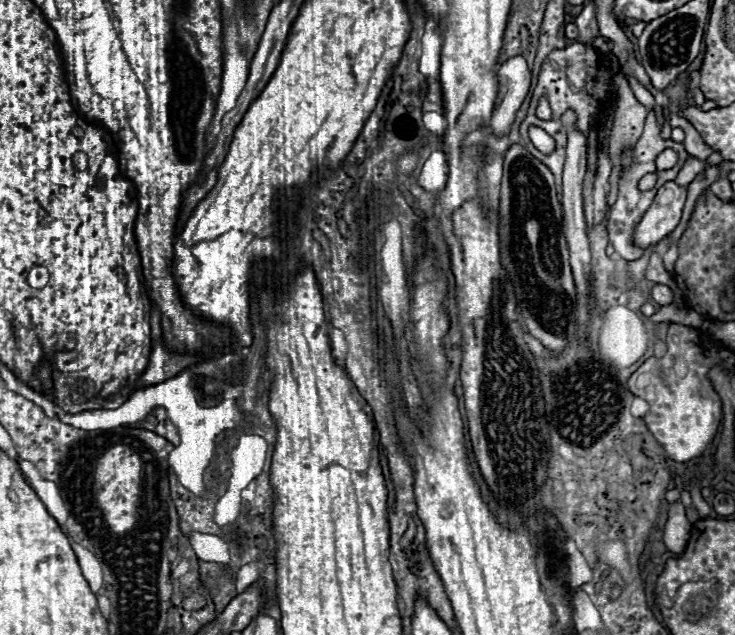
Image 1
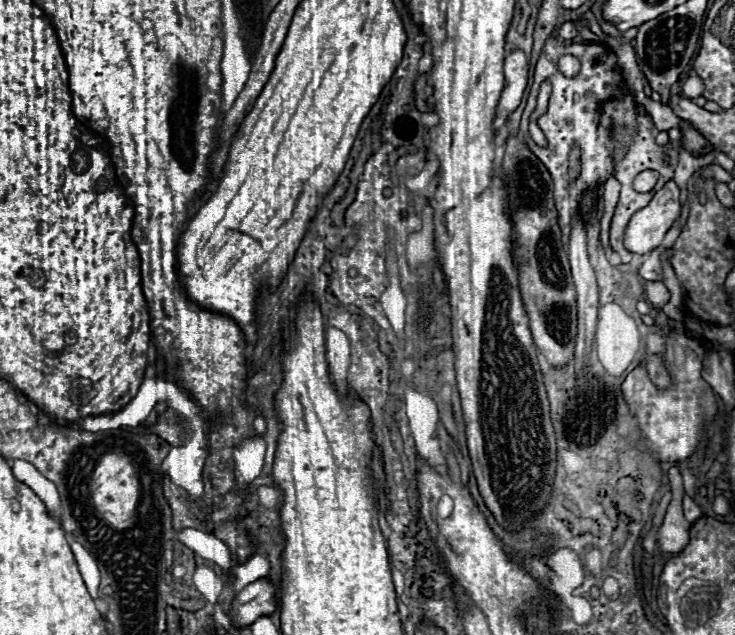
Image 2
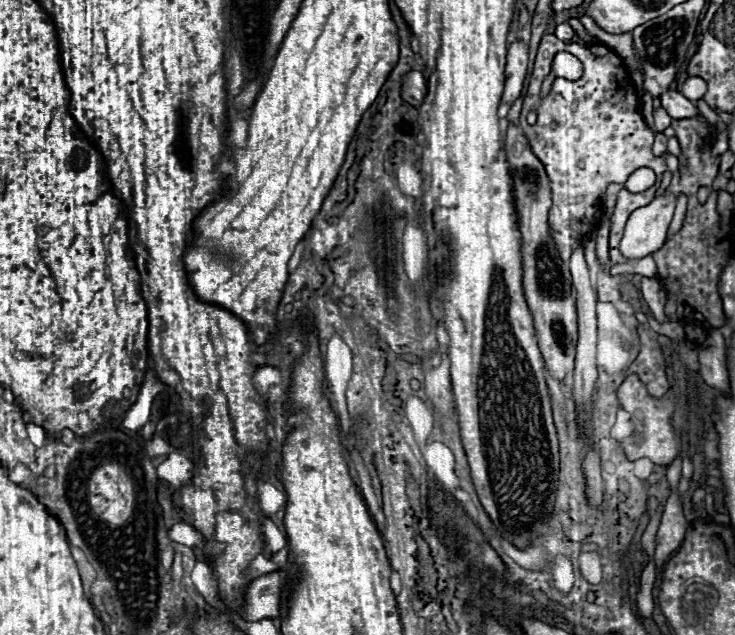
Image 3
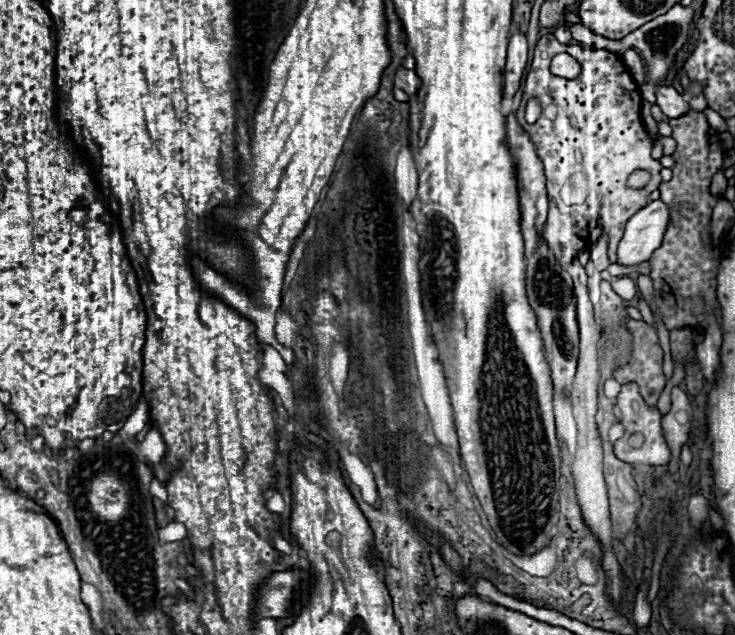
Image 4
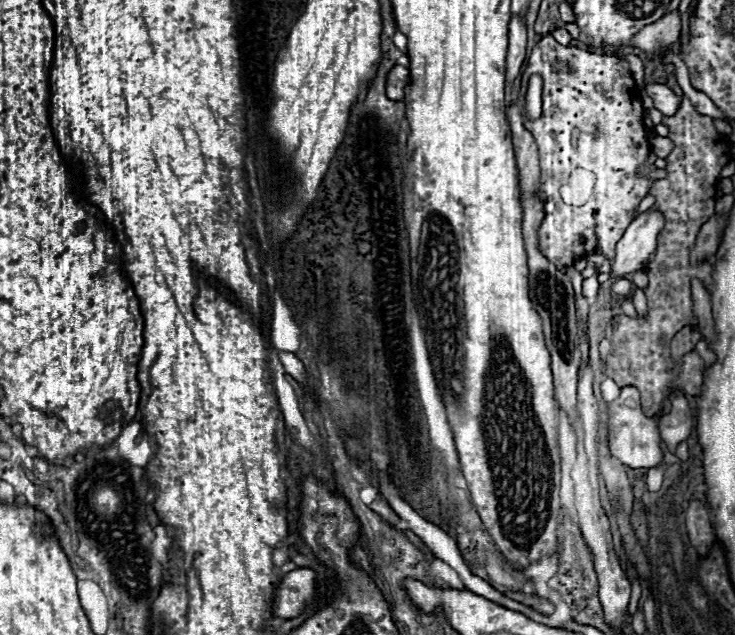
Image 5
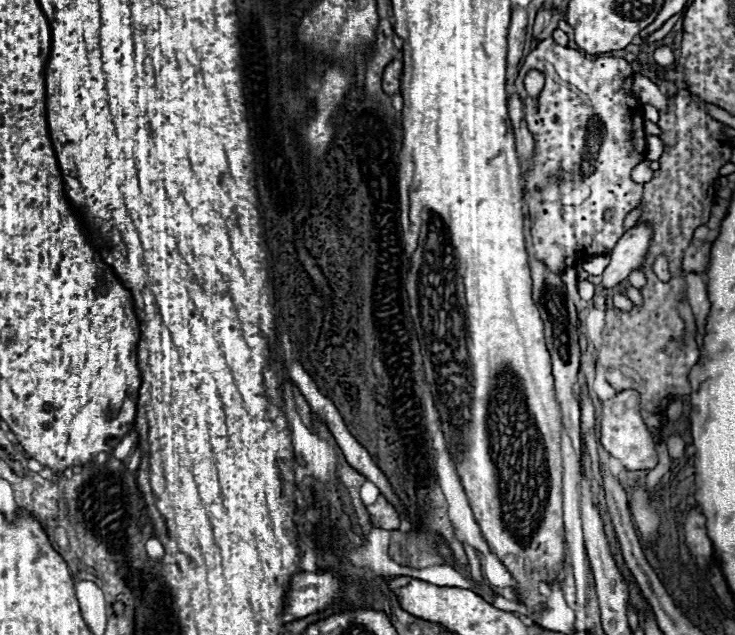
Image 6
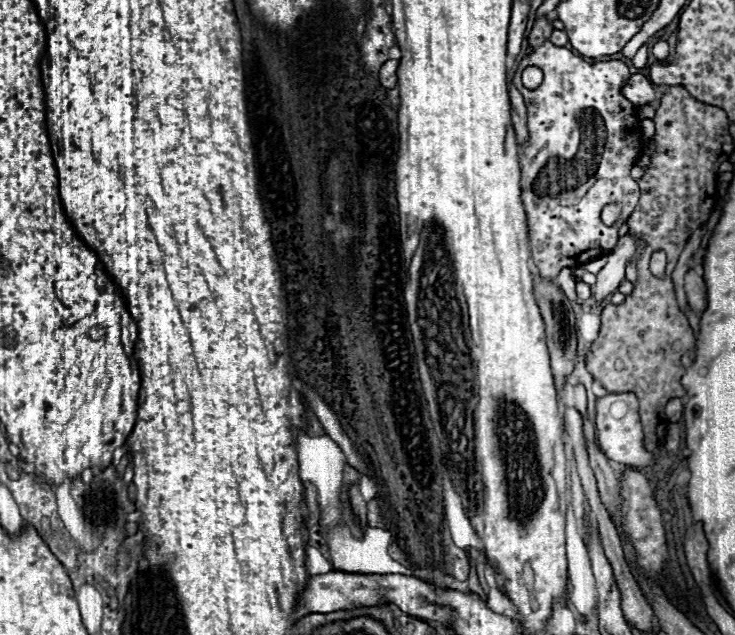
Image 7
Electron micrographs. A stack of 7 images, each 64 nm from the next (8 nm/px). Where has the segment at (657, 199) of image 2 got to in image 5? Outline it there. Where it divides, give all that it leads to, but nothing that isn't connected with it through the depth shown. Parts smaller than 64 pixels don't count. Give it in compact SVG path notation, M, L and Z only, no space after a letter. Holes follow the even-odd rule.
M650 208L636 216L618 240L616 258L612 262L612 278L622 278L630 272L642 270L656 250L658 234L664 228L664 214Z

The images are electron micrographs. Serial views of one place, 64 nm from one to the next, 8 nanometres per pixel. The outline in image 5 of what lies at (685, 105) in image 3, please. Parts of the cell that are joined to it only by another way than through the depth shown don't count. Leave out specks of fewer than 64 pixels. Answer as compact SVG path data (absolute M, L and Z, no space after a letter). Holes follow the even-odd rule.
M644 84L640 90L652 96L654 108L658 108L664 116L674 116L678 112L682 98L676 96L666 84Z

